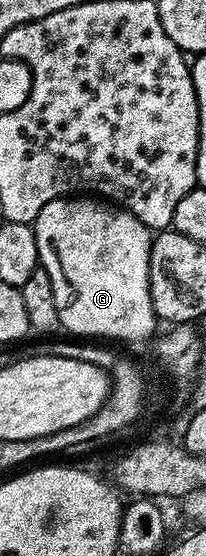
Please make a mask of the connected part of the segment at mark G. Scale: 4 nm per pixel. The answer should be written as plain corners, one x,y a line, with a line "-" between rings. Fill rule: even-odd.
80,194
59,196
54,202
46,202
46,206
42,206
42,214
38,214
34,231
40,255
38,264
46,270
46,274
50,274
61,329
69,328
73,332
71,335
76,338
109,336
112,340
142,342
157,331
156,311
150,298
153,233
138,218
134,218
134,214
122,207
112,207
99,199
85,198

